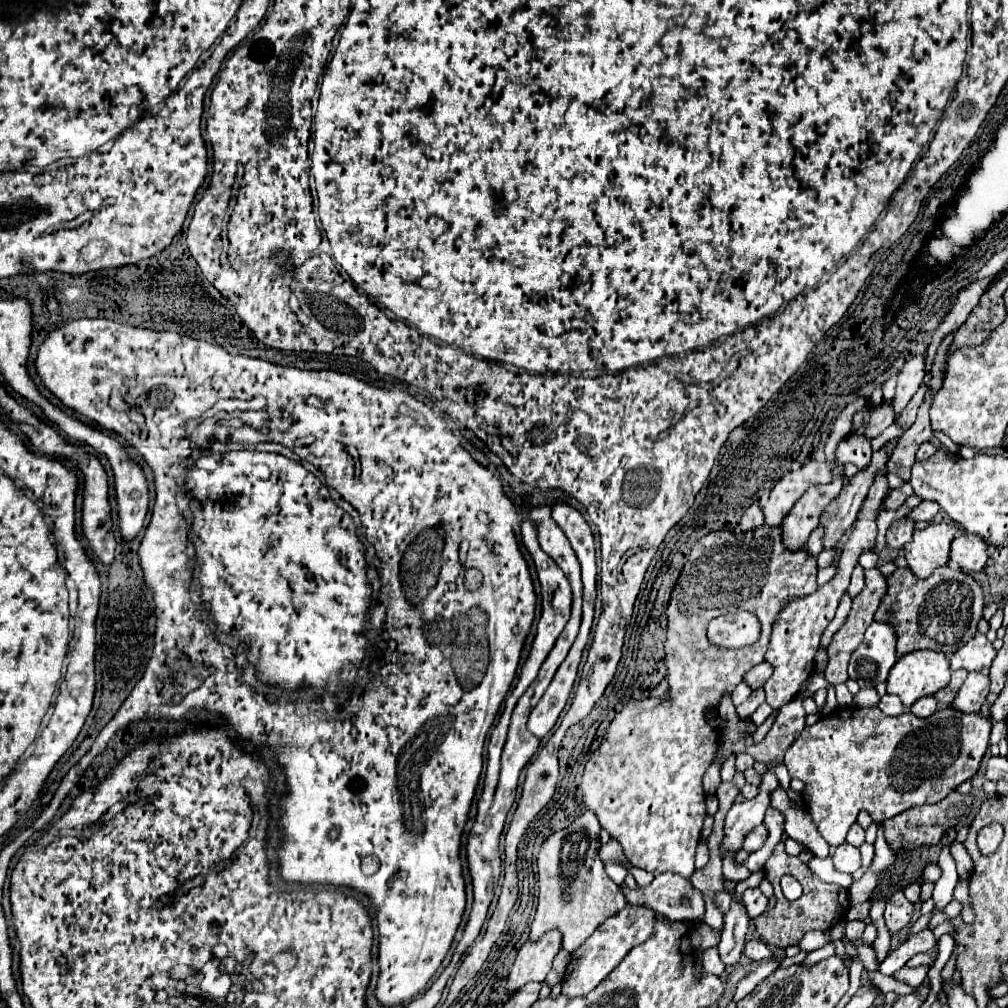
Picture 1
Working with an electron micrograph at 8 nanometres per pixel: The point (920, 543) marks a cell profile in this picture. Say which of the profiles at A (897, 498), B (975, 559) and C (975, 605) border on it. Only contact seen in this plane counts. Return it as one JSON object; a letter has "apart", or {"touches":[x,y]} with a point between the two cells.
{"A":"apart","B":{"touches":[950,549]},"C":{"touches":[928,575]}}

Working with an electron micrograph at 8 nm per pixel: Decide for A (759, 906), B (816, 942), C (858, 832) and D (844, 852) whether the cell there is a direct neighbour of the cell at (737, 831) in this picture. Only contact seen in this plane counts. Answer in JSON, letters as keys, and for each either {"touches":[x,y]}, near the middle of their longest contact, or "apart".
{"A":"apart","B":"apart","C":"apart","D":"apart"}

